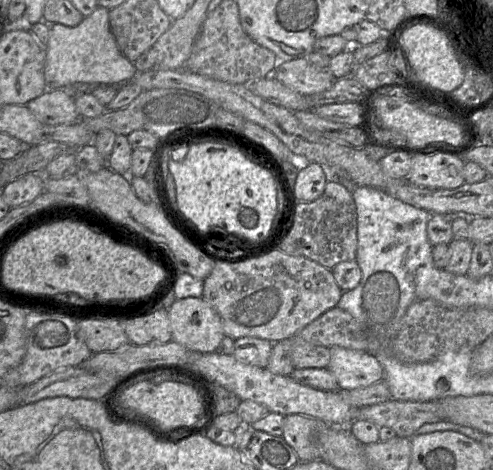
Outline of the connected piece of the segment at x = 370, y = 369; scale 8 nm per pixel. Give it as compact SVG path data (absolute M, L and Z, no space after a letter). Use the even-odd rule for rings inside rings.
M332 346L330 350L330 363L327 369L337 380L337 387L341 391L350 391L368 387L384 379L384 369L376 357L366 351L346 349Z

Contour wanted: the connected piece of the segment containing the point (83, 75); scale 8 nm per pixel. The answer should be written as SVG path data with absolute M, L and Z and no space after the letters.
M97 7L75 27L49 24L44 77L48 88L61 89L73 84L121 86L138 74L133 62L126 58L110 30L109 9Z

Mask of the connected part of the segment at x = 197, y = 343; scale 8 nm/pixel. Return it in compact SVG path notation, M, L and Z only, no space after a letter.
M202 297L176 299L168 314L172 341L193 352L214 352L225 336L220 316Z

